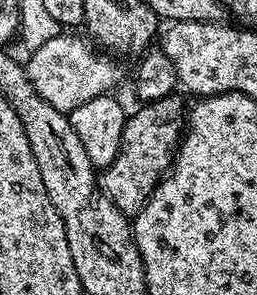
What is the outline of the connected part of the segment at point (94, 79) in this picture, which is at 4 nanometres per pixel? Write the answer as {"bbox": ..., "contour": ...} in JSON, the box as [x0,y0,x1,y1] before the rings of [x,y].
{"bbox":[26,33,120,113],"contour":[[[61,33],[35,48],[33,55],[26,59],[34,89],[38,89],[54,109],[65,113],[78,109],[78,105],[86,105],[86,101],[94,101],[94,97],[109,94],[120,77],[120,67],[111,54],[97,49],[87,38],[75,39],[72,35],[75,34]]]}

